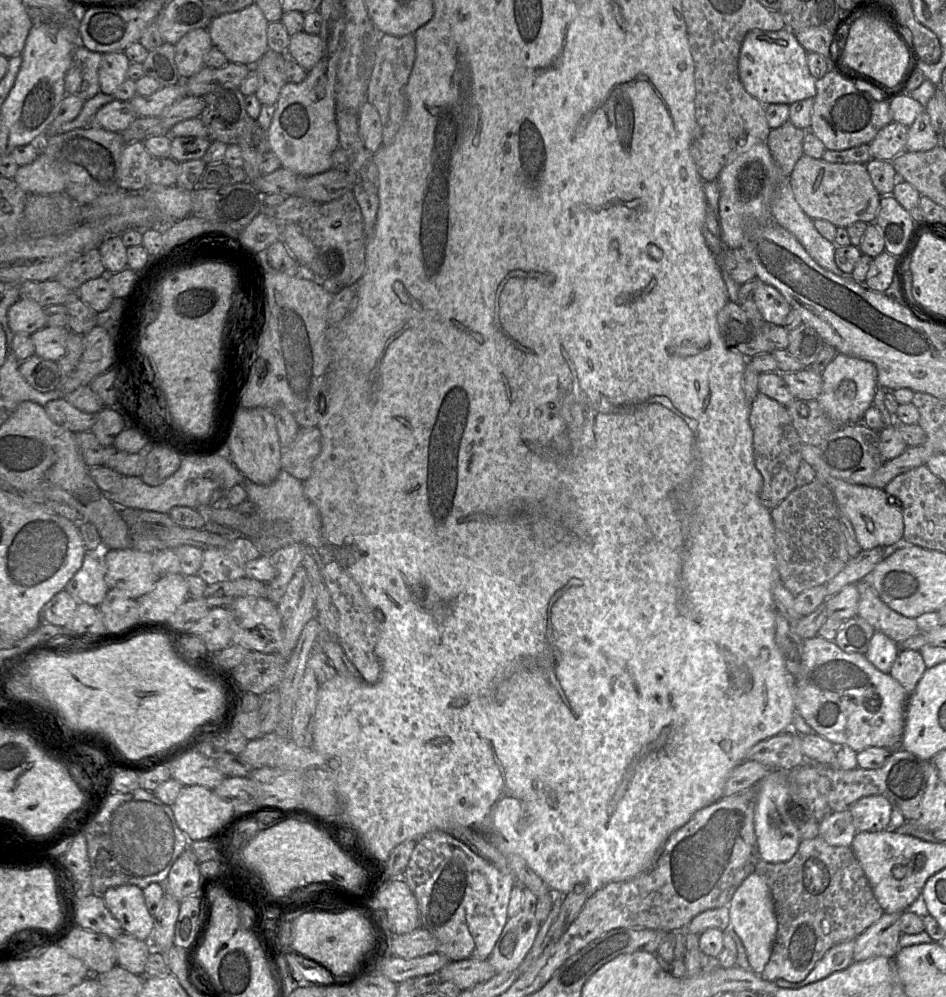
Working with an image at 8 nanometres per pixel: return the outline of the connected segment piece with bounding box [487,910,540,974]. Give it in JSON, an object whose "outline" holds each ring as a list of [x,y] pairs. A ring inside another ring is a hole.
{"outline":[[[521,910],[508,918],[495,946],[488,957],[497,973],[516,970],[530,951],[540,924],[535,913]]]}

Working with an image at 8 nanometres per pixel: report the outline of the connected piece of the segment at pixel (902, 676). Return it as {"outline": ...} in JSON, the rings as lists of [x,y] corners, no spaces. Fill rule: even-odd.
{"outline":[[[904,650],[899,651],[889,674],[911,694],[926,669],[919,651]]]}

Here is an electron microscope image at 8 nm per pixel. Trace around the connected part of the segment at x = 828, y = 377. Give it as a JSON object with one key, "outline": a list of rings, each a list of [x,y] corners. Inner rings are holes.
{"outline":[[[837,353],[822,373],[822,382],[822,392],[817,401],[829,419],[838,426],[862,423],[878,389],[877,367],[869,361]]]}

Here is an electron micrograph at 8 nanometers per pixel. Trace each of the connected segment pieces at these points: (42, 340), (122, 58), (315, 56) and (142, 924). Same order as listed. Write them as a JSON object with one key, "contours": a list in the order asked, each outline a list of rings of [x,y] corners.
{"contours":[[[[51,326],[34,332],[31,339],[35,346],[35,355],[57,362],[66,353],[66,339],[69,333],[68,327]]],[[[124,52],[103,54],[99,68],[100,91],[114,95],[120,85],[128,78],[130,62]]],[[[297,32],[290,36],[286,54],[308,72],[323,55],[322,39],[318,34]]],[[[135,885],[109,888],[102,898],[123,931],[142,941],[150,941],[154,918],[145,905],[143,889]]]]}

